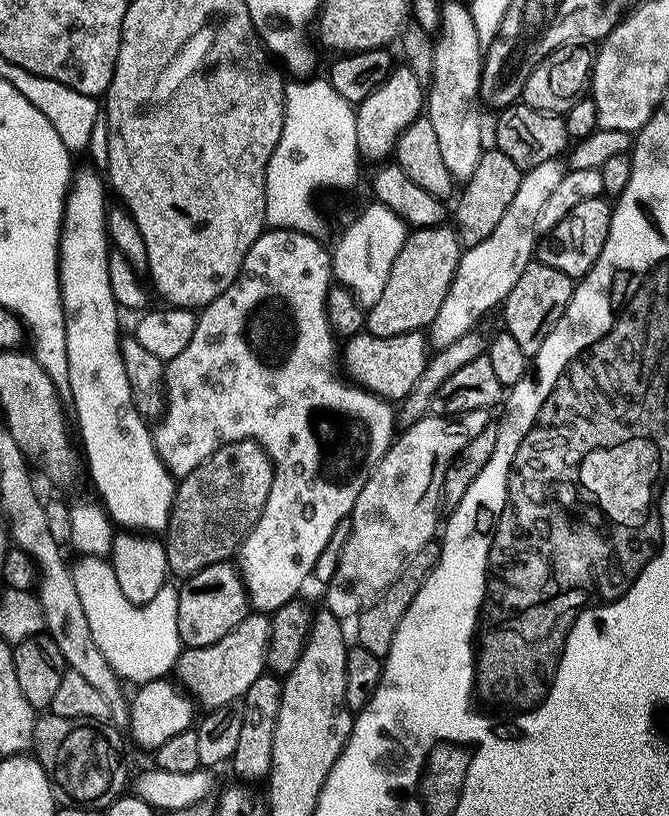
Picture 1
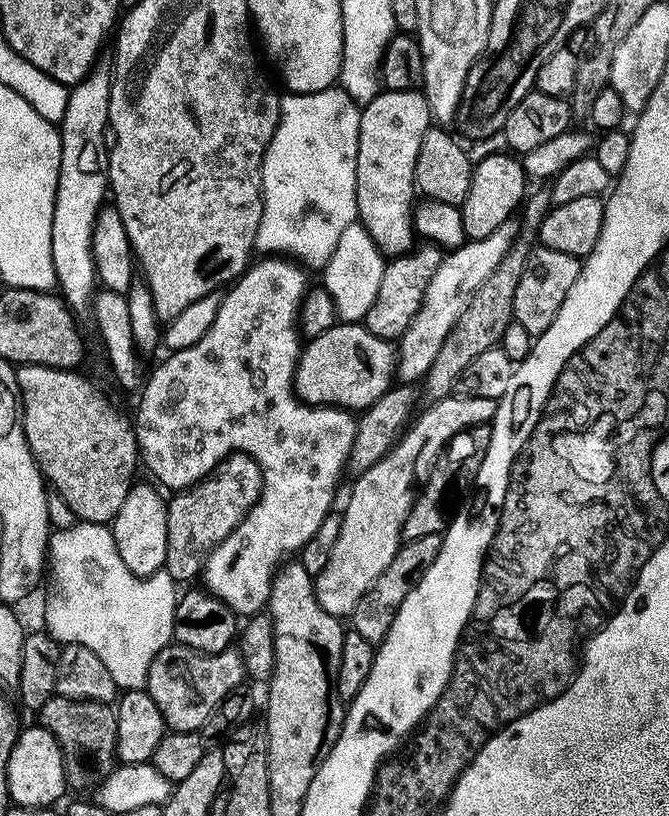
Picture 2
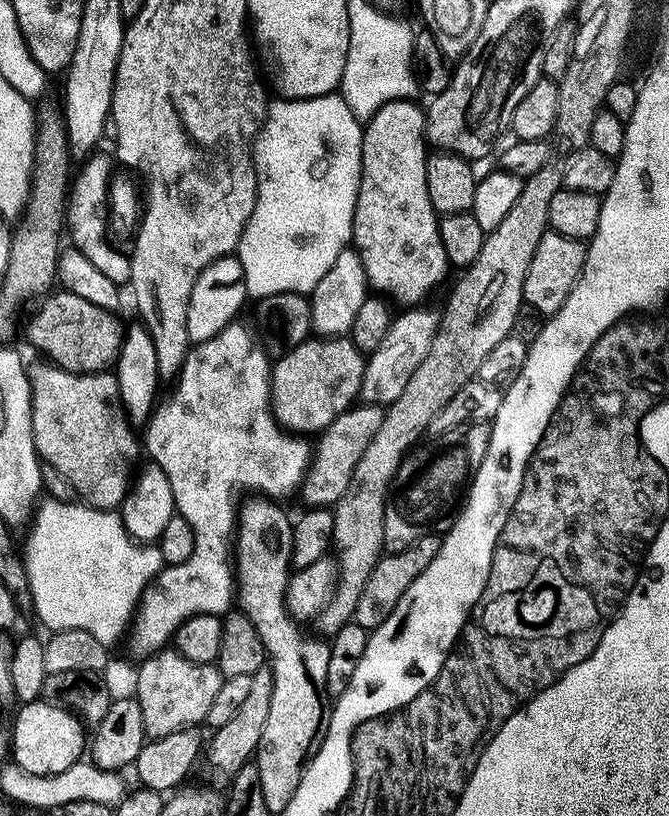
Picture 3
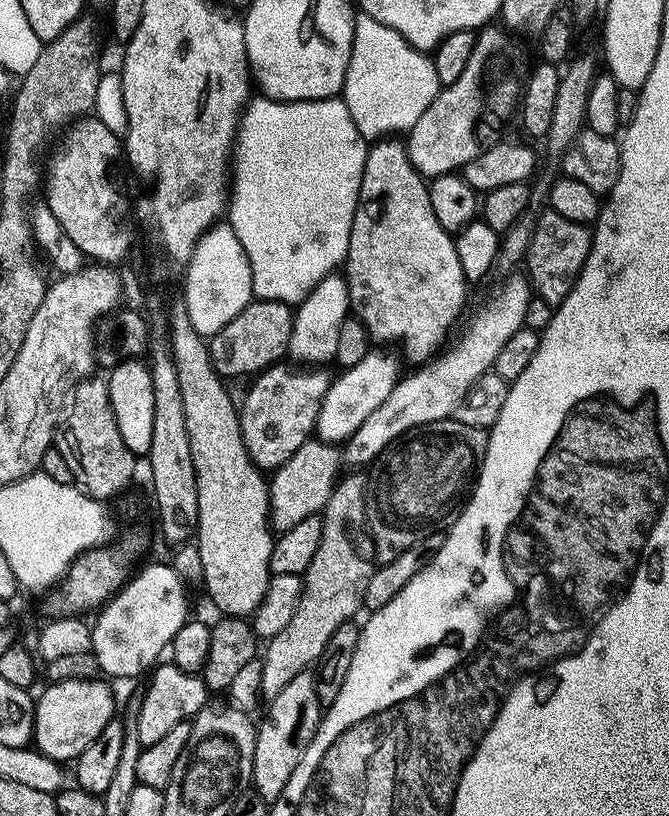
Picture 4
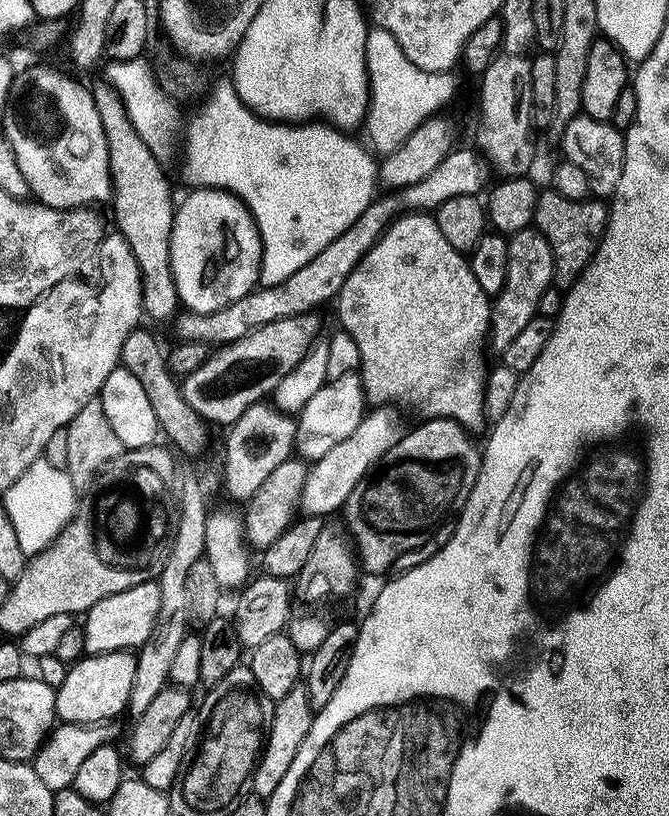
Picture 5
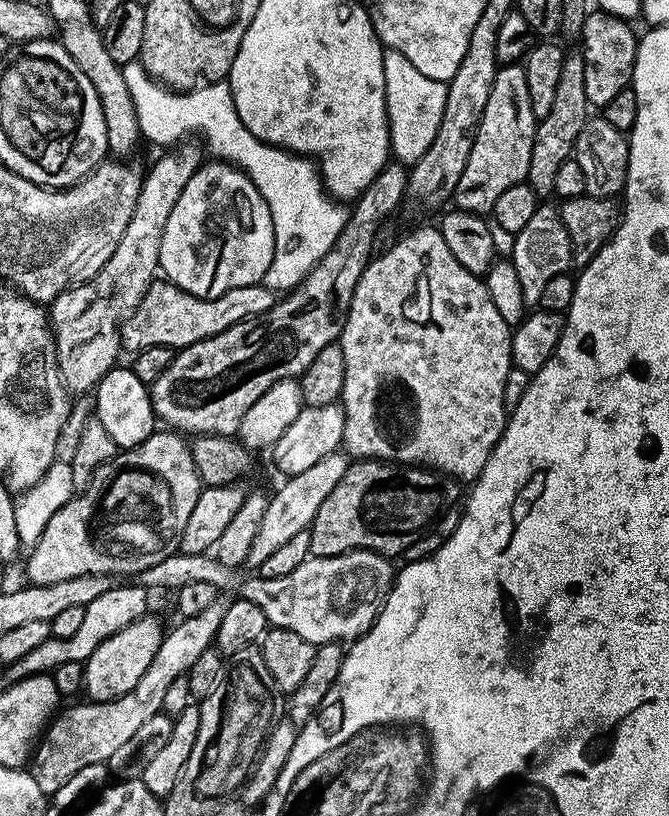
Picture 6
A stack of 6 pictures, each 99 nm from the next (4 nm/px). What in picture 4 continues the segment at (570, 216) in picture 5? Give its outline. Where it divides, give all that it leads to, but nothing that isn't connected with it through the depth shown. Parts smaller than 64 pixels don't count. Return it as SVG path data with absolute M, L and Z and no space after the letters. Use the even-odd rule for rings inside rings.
M546 210L538 216L526 270L535 295L548 302L553 309L563 306L566 298L570 298L570 294L576 289L578 278L590 258L593 235L593 229L589 225L572 222L553 210Z

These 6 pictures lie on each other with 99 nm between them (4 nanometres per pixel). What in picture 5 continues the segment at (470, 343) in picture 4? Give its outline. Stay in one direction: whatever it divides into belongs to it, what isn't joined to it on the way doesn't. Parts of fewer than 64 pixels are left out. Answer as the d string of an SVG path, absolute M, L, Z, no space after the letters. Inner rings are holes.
M536 229L520 231L510 240L510 266L506 270L506 286L500 296L495 297L492 306L492 331L490 344L502 354L534 322L540 315L539 303L548 291L554 288L556 275L554 274L554 250L550 250L550 242ZM380 406L369 411L364 417L362 426L358 426L358 430L354 430L354 434L346 438L346 442L334 446L334 450L330 450L326 458L311 465L299 506L299 511L305 517L330 518L348 505L350 494L358 490L358 482L362 482L368 471L375 464L379 464L382 458L386 458L386 454L390 454L394 446L398 446L405 428L396 412L399 411L390 406Z

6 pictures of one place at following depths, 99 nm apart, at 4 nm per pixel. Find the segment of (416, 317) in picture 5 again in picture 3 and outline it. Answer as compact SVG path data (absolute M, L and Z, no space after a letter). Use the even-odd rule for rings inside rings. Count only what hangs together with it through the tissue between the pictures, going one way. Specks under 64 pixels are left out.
M392 102L367 121L362 142L362 182L354 214L352 239L355 251L362 258L362 266L366 268L369 289L397 305L404 304L400 306L423 305L424 299L450 273L446 250L440 237L441 217L430 202L430 190L426 186L429 155L428 117L425 109L420 109L416 102Z

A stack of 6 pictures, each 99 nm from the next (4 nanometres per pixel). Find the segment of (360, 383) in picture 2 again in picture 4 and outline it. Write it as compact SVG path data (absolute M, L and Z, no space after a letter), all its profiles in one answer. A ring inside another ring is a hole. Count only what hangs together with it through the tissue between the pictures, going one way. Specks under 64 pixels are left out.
M279 364L261 373L240 406L244 445L256 467L264 472L275 472L285 465L315 435L321 404L332 388L333 377L326 370L294 370Z

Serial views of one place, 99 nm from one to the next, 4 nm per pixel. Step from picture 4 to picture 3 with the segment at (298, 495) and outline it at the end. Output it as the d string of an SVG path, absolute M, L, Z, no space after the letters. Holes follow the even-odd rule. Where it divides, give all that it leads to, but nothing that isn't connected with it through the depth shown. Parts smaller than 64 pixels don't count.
M365 403L364 408L356 406L351 411L342 413L328 429L319 437L312 458L312 468L304 480L302 497L309 509L331 509L350 490L350 482L354 478L354 470L358 470L358 462L366 450L370 450L370 442L382 430L385 409L375 404Z

